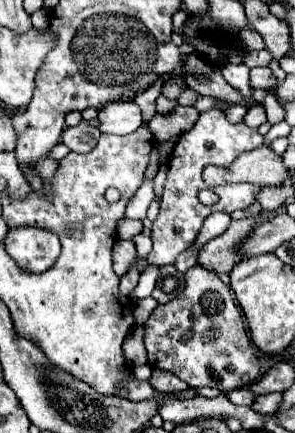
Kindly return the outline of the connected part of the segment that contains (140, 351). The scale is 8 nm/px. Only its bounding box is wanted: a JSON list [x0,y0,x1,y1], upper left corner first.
[122,326,146,366]

